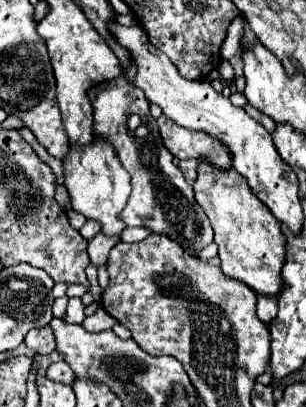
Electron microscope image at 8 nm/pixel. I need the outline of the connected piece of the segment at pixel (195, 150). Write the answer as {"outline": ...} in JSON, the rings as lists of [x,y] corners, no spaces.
{"outline":[[[164,115],[158,119],[158,127],[164,147],[180,159],[180,169],[184,171],[184,177],[190,185],[196,181],[198,161],[202,159],[206,159],[210,165],[216,165],[218,169],[232,169],[230,151],[222,149],[222,145],[218,145],[218,141],[212,137],[206,137],[206,133],[190,133],[190,129],[174,125],[174,121]]]}

